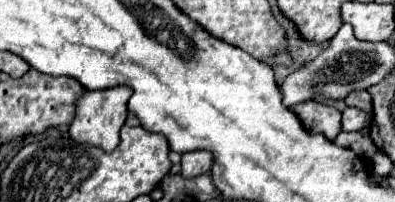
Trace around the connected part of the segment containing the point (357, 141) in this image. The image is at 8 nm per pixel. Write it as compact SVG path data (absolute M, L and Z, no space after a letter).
M342 131L342 133L334 139L334 143L340 145L340 147L352 149L352 151L358 153L360 157L370 157L370 155L374 155L374 153L378 151L376 145L374 145L374 141L372 141L368 135L362 135L362 133L358 133L358 131L352 131L352 133Z

